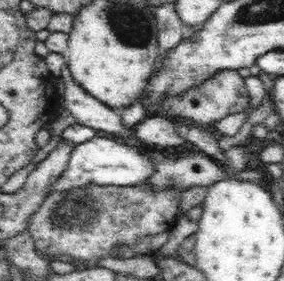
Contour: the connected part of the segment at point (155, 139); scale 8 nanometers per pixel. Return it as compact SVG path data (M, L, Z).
M149 115L134 127L139 144L154 146L166 150L177 150L181 148L184 139L177 135L176 126L168 122L167 117L160 115Z

